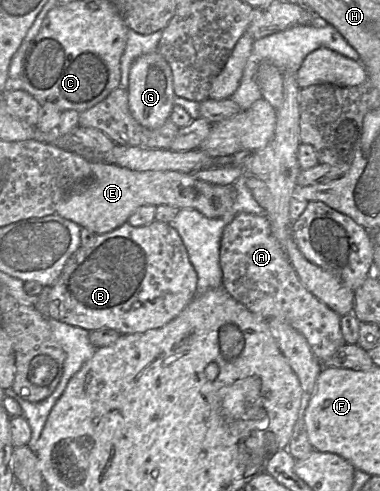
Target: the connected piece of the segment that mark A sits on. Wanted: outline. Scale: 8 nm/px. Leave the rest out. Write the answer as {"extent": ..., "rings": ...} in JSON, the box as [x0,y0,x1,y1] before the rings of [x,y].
{"extent":[220,213,346,363],"rings":[[[239,213],[225,226],[220,241],[220,269],[222,287],[236,301],[264,320],[277,318],[297,330],[305,337],[312,352],[321,363],[346,344],[341,331],[341,317],[306,290],[285,250],[272,235],[270,224],[265,215]]]}

